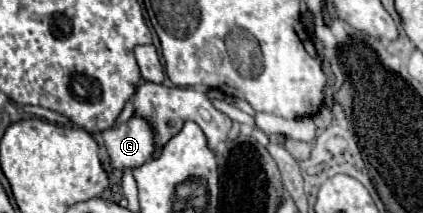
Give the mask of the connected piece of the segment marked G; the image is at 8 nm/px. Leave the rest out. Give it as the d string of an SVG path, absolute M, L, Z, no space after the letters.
M131 117L127 123L105 131L103 139L111 167L119 171L141 167L155 151L155 145L151 143L151 127L139 117Z

